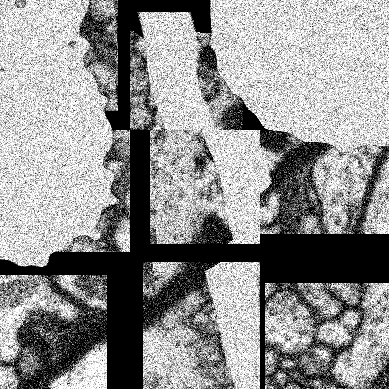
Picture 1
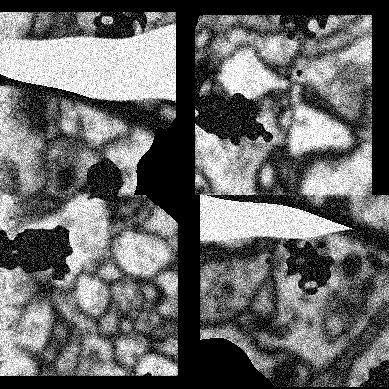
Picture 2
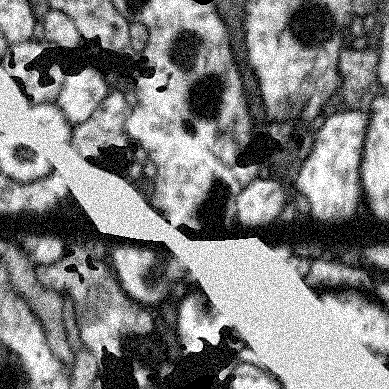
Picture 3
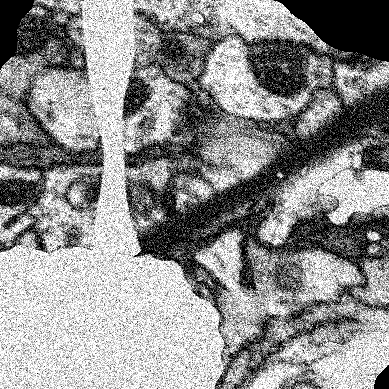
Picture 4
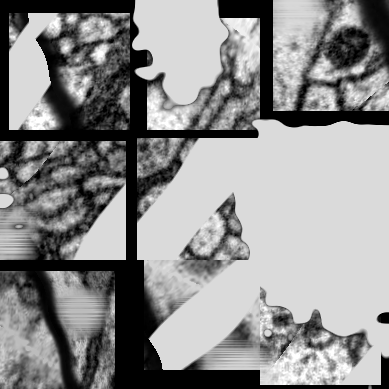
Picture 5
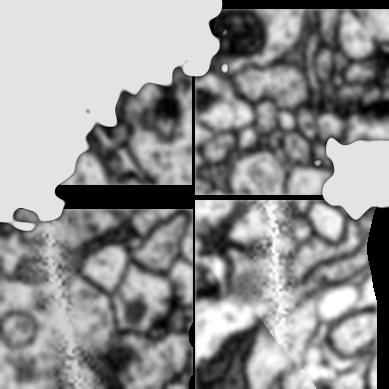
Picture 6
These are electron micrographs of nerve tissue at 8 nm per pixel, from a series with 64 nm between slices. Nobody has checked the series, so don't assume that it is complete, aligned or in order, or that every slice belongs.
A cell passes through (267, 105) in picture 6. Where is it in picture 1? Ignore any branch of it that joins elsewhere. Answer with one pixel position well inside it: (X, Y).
(290, 334)

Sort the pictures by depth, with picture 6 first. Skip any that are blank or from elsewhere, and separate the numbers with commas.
6, 4, 2, 5, 3, 1

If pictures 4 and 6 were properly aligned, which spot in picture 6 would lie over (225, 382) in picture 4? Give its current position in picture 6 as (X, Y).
(358, 258)

